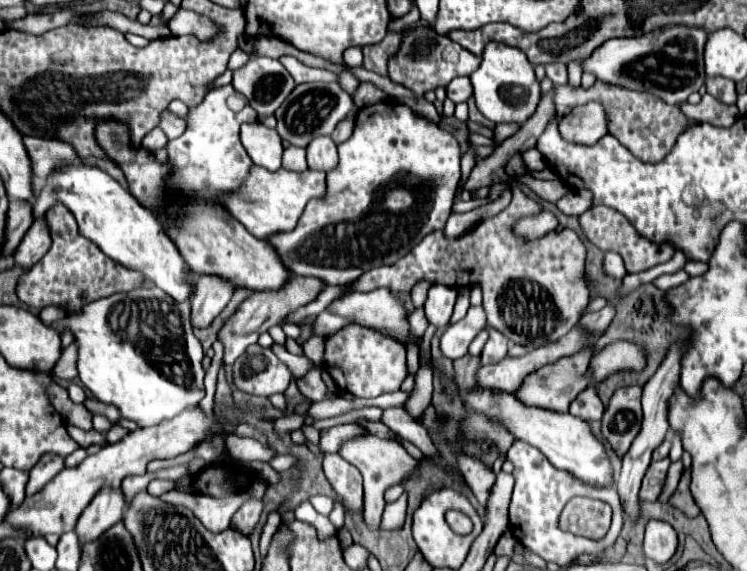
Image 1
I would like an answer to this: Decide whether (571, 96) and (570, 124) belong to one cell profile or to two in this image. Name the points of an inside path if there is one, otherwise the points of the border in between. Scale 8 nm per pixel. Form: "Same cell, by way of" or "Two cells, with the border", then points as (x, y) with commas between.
Two cells, with the border (559, 117), (568, 115), (575, 107), (587, 105), (588, 102), (602, 102), (602, 104), (604, 104), (606, 108), (606, 114), (609, 115), (608, 134)

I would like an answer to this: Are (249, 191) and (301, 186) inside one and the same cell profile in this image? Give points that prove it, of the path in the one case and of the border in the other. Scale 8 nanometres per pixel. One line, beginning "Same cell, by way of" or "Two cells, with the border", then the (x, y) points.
Same cell, by way of (280, 194)

